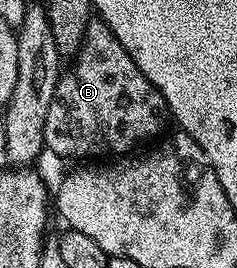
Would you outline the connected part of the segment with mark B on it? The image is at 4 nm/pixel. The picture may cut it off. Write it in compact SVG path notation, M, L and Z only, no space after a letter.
M90 18L87 25L87 33L83 37L83 45L79 49L79 53L72 60L73 68L66 70L62 74L61 80L57 83L55 89L55 97L51 101L51 109L47 109L47 125L43 125L43 133L45 134L45 146L48 150L59 153L61 158L66 161L72 159L81 159L77 161L97 161L100 155L117 155L113 157L125 157L130 154L132 147L140 145L144 139L156 140L161 130L165 127L165 119L167 120L167 108L165 106L165 98L155 89L155 85L151 85L151 81L147 81L147 77L143 77L143 73L139 69L139 65L135 65L135 61L131 61L131 57L127 53L127 49L123 49L123 45L119 45L119 41L115 37L115 33L111 33L111 29L106 23L102 23L100 18Z

